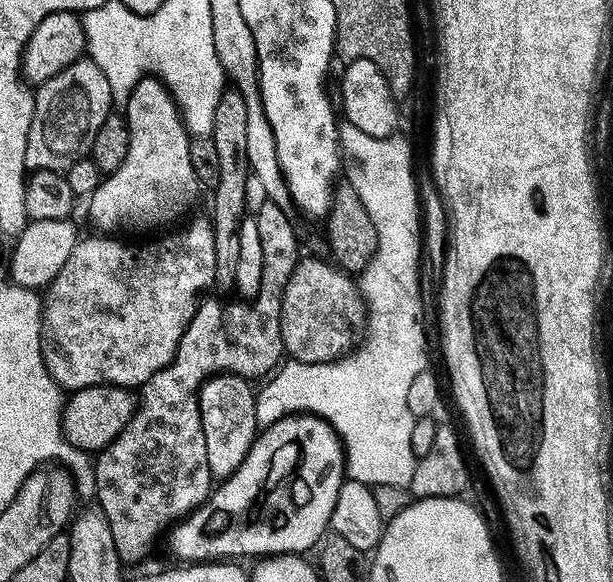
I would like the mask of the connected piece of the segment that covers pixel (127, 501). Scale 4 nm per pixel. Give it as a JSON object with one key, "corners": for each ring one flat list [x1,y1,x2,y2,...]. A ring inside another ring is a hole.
{"corners":[[271,202,254,215,260,255,264,258,264,288,260,296,252,304,232,303,229,307,223,307,216,299,205,298,180,342,175,361,166,370,154,373,154,377,139,388,138,406,130,425,126,425,124,432,105,451,99,452,95,460,95,498,100,499,99,510,110,521,110,529,114,529,114,545,118,545,120,559,126,565,142,562,155,549,160,534,162,539,169,528,187,519,212,497,214,480,210,457,206,457,206,433,200,412,200,391,205,383,218,375,240,375,249,381,263,380,285,362,282,333,284,290,302,258,296,227,290,216,287,210]]}

